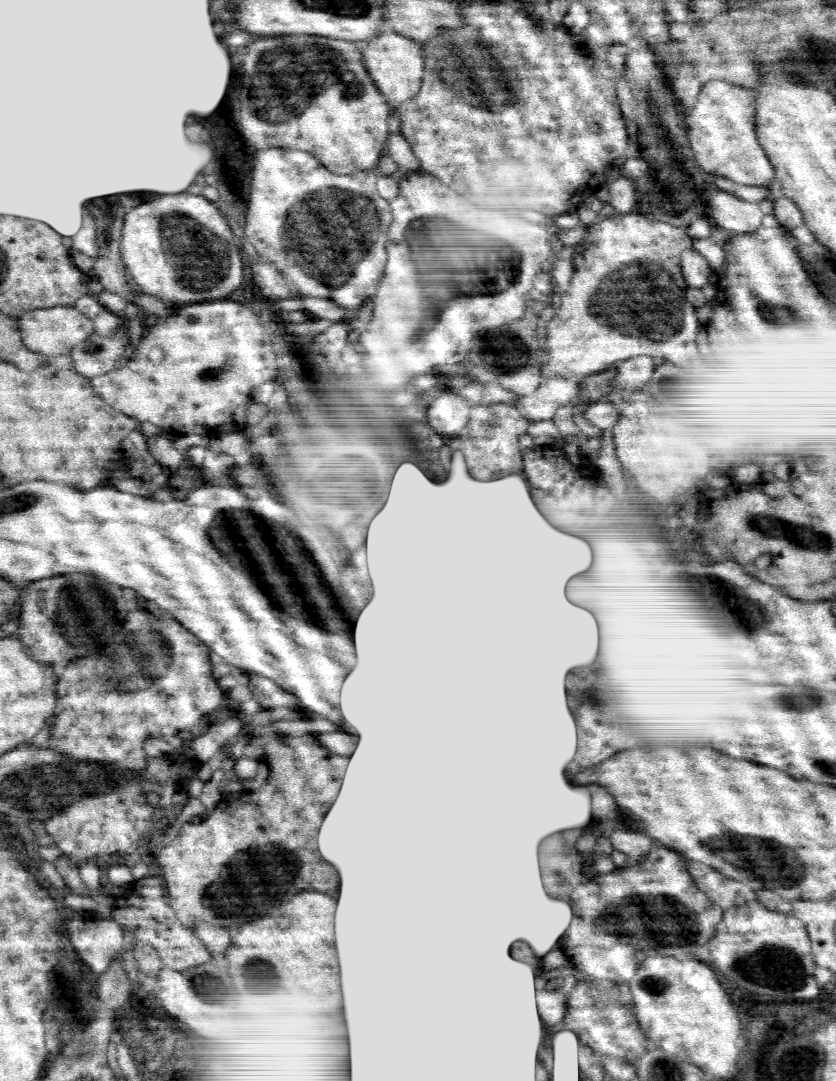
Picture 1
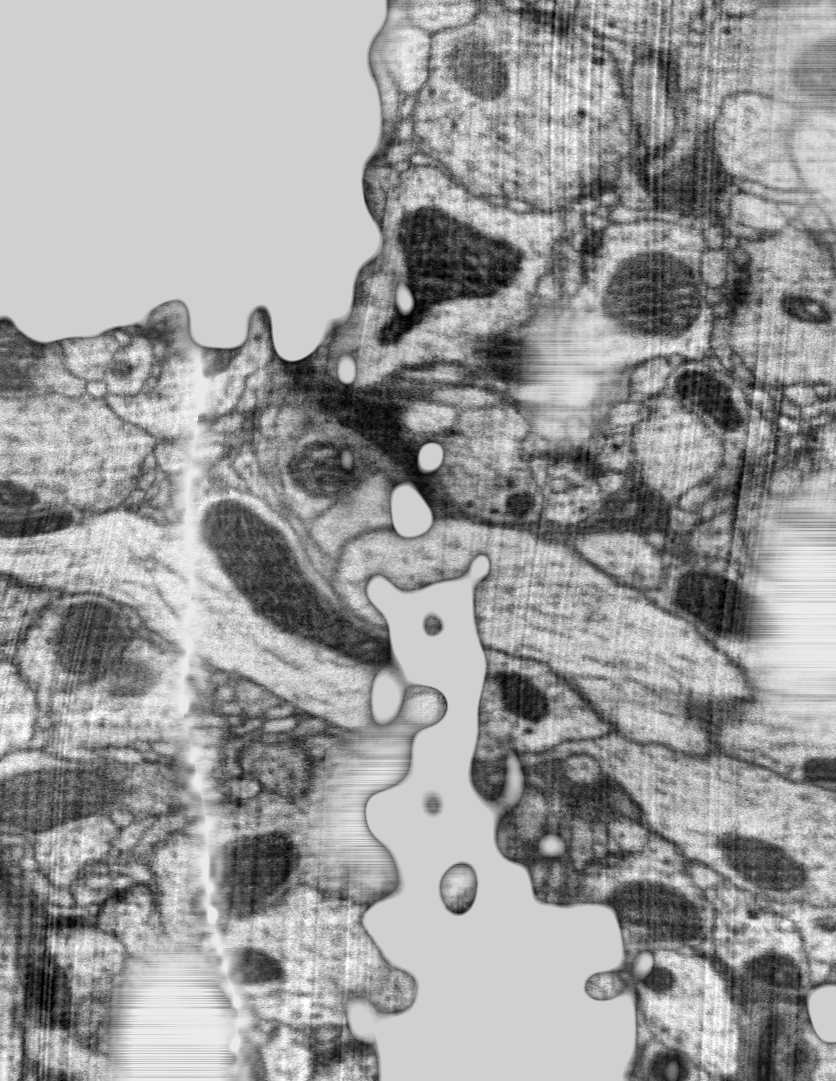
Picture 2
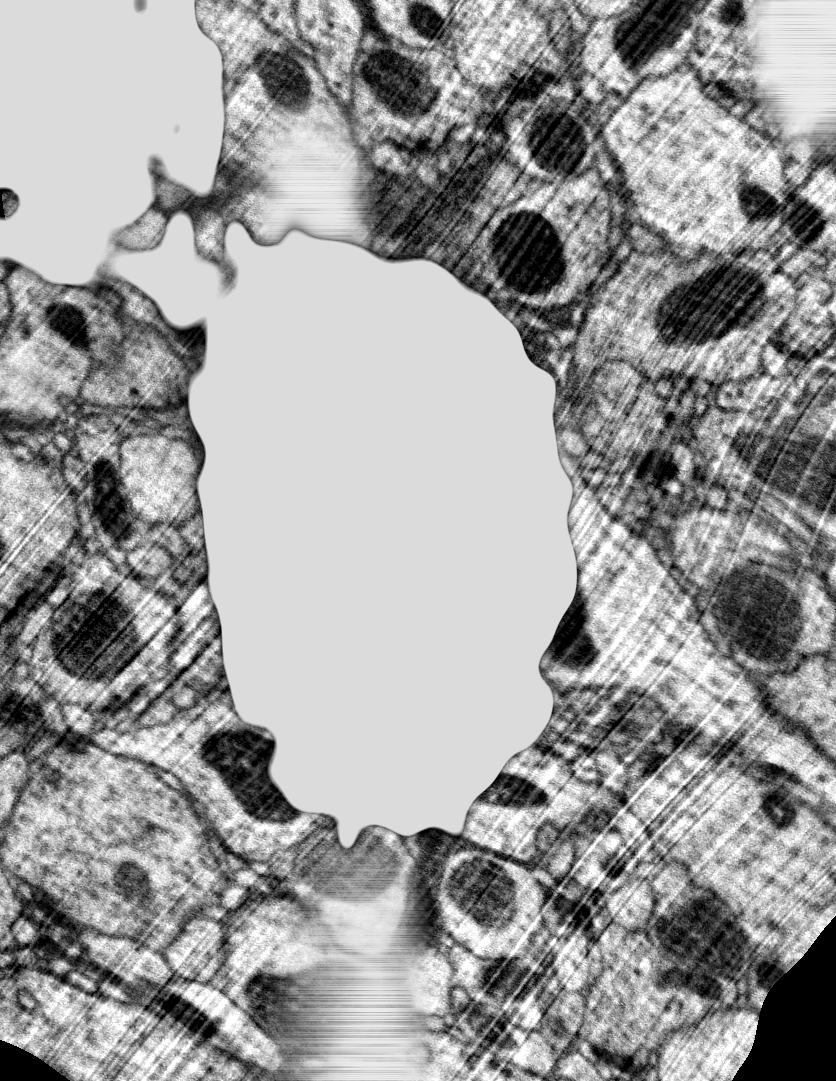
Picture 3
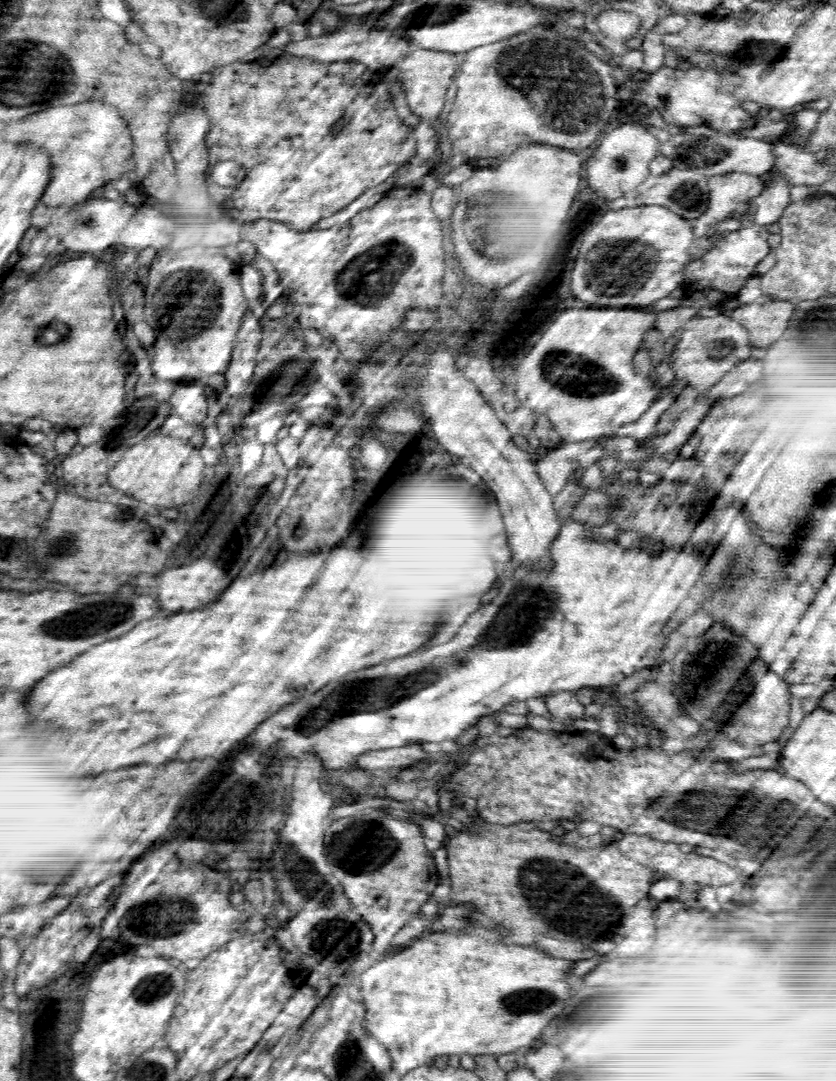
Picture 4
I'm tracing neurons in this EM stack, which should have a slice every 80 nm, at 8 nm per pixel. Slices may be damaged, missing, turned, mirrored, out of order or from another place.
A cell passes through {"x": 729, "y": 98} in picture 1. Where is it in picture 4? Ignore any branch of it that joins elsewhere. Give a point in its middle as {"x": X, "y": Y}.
{"x": 90, "y": 143}

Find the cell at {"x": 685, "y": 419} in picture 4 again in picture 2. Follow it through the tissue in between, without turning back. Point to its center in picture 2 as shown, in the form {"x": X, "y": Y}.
{"x": 171, "y": 458}

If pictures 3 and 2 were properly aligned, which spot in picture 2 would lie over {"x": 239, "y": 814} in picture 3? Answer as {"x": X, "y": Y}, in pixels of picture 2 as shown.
{"x": 444, "y": 207}

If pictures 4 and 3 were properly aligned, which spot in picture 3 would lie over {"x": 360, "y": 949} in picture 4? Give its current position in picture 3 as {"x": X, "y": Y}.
{"x": 581, "y": 141}

